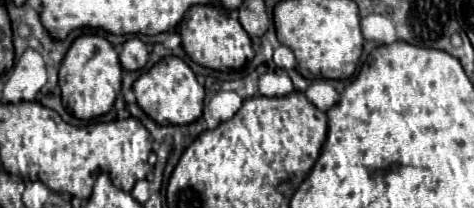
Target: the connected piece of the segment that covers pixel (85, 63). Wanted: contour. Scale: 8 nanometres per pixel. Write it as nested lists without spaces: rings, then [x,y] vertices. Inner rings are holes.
[[[80,35],[72,43],[60,65],[58,85],[62,91],[62,101],[72,111],[74,117],[84,121],[96,119],[112,109],[114,99],[120,91],[120,77],[122,77],[122,65],[114,47],[104,37]]]

